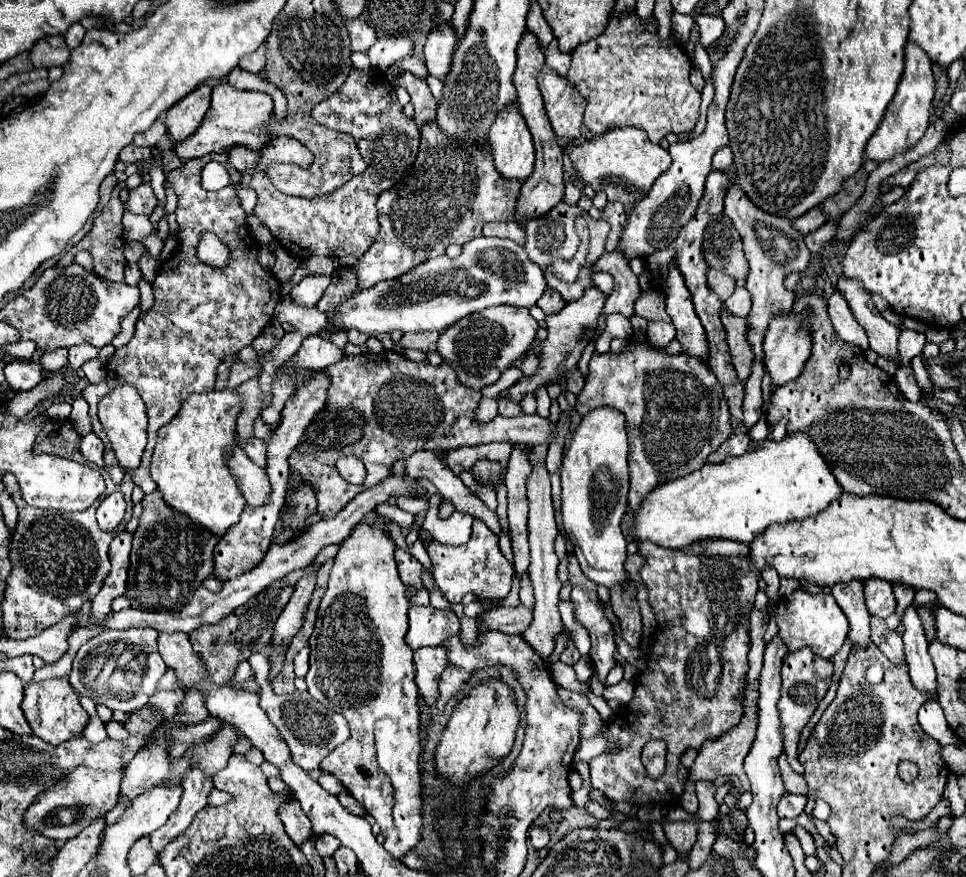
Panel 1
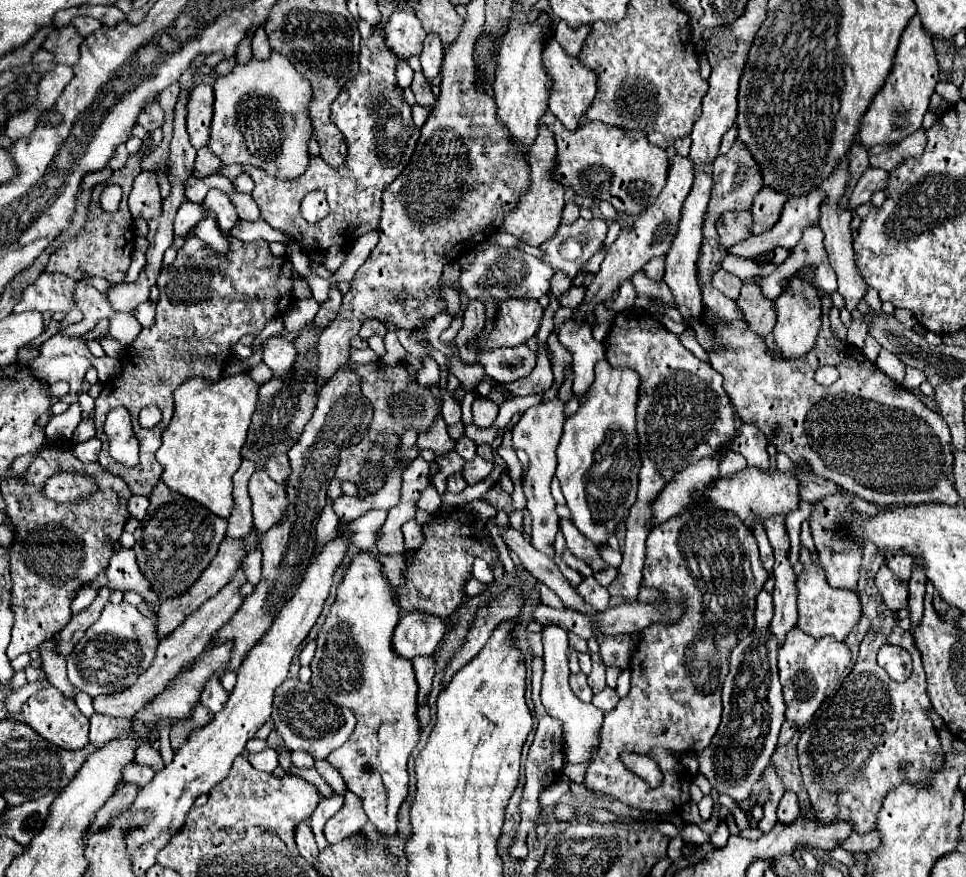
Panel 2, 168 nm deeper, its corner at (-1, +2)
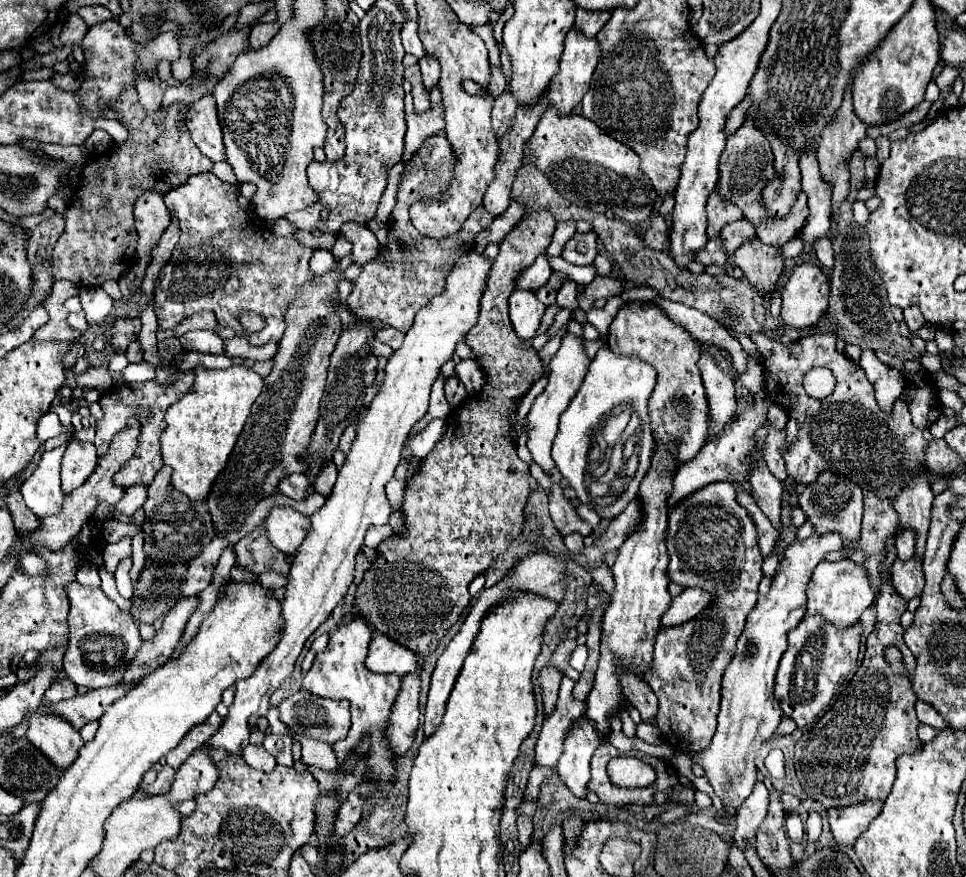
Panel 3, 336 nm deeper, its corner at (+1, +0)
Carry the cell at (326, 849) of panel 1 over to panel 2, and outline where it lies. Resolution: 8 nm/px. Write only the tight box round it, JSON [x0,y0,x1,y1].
[325,791,367,845]

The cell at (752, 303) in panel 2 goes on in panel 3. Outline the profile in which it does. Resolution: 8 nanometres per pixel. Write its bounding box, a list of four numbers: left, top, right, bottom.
[733,239,783,301]

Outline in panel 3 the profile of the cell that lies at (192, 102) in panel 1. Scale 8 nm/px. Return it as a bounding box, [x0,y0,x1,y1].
[185,95,225,161]

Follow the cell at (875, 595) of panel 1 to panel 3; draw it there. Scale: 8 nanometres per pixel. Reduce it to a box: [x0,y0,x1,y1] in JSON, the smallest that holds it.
[889,557,925,601]

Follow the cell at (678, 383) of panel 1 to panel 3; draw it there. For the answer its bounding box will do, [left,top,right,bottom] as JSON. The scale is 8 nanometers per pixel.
[607,301,709,463]

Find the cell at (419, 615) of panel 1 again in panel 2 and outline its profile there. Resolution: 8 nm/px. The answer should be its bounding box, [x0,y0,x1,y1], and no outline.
[393,613,447,659]

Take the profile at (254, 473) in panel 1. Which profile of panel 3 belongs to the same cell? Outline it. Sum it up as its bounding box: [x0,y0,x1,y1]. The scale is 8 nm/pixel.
[265,505,309,555]

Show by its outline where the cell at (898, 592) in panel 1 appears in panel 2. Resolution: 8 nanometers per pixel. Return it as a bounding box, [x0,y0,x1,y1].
[887,551,913,583]

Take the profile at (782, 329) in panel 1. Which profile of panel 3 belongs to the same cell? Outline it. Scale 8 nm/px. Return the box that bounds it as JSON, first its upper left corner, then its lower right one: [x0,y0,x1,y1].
[781,263,829,329]

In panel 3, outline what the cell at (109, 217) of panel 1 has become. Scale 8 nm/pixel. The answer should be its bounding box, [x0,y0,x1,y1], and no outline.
[51,89,213,289]

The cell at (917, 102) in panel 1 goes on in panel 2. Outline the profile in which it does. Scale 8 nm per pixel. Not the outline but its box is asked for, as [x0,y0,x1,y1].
[859,15,939,147]

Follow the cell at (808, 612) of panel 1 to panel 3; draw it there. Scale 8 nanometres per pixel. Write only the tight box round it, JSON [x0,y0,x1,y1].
[807,559,875,629]

